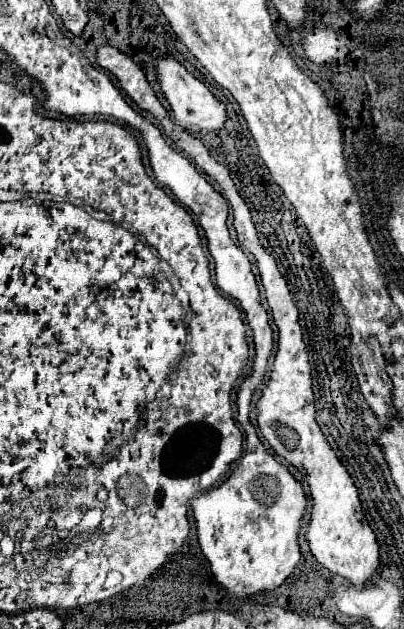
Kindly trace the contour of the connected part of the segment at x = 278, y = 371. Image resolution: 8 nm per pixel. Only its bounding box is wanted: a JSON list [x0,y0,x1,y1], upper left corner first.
[96,46,382,590]

